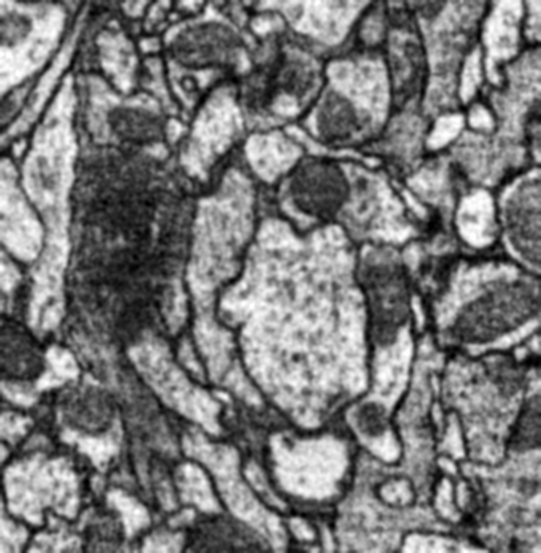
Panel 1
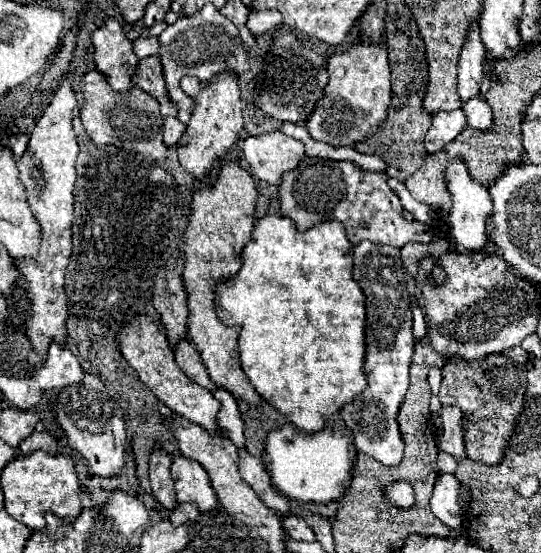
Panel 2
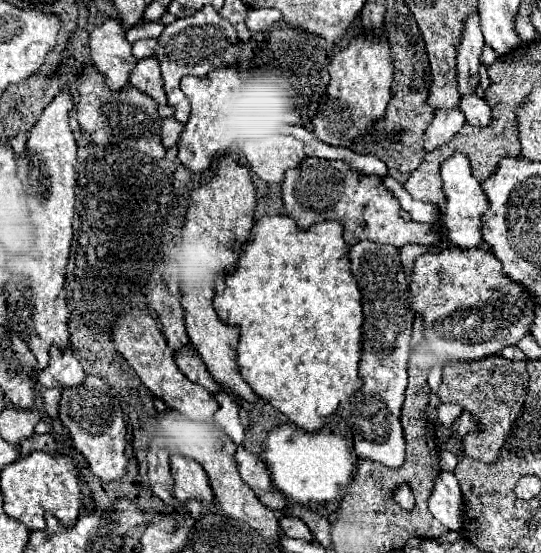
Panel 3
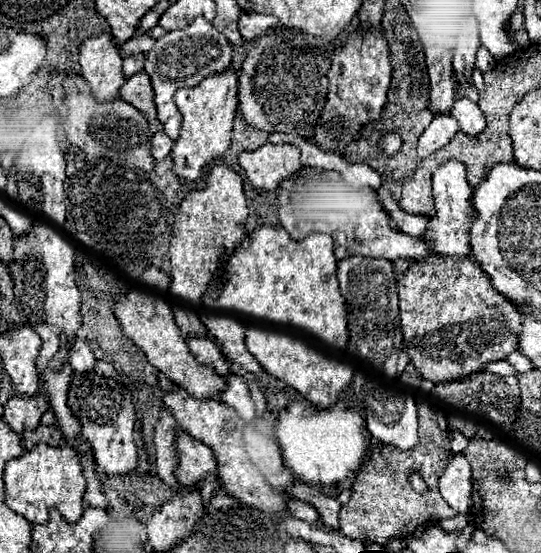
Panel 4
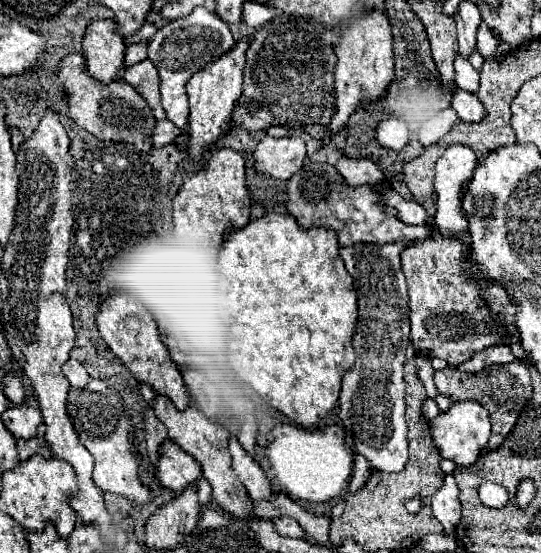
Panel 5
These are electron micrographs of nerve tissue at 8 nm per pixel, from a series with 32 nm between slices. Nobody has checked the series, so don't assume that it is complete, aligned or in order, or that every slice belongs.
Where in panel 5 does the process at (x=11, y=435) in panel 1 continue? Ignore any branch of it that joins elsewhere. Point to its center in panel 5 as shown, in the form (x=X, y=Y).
(x=23, y=421)

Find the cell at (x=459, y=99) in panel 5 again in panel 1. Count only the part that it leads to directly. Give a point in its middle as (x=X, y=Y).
(x=481, y=119)

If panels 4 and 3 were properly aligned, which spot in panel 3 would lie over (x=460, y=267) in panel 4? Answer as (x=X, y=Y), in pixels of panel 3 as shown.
(x=467, y=254)

